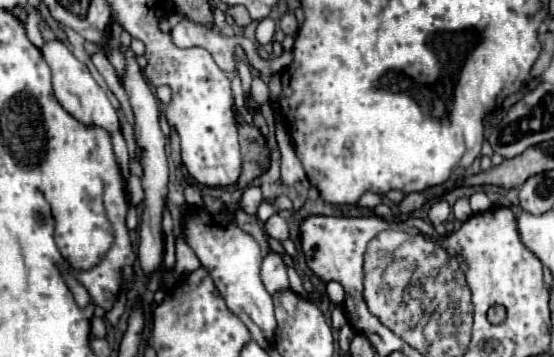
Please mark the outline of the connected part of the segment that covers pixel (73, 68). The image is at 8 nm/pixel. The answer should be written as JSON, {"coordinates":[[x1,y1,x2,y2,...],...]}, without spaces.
{"coordinates":[[49,41,41,47,43,51,43,57,47,57,47,65,51,67,51,73,53,73,53,95,55,99,61,103,61,107,71,115,75,117,77,121,81,121,83,125,87,127,101,127,105,129,109,135,111,135,111,143,113,143,113,153,117,157,117,165,119,165,119,171,123,175,123,179,127,181,129,177,129,155,127,155,127,145,125,145,125,139,121,135,121,127,119,127,119,119,117,119,117,113,111,105,111,101,107,99,105,91,97,85,97,81,91,77,89,69,79,63,73,53,71,53,71,47,67,47,67,43,63,41]]}

